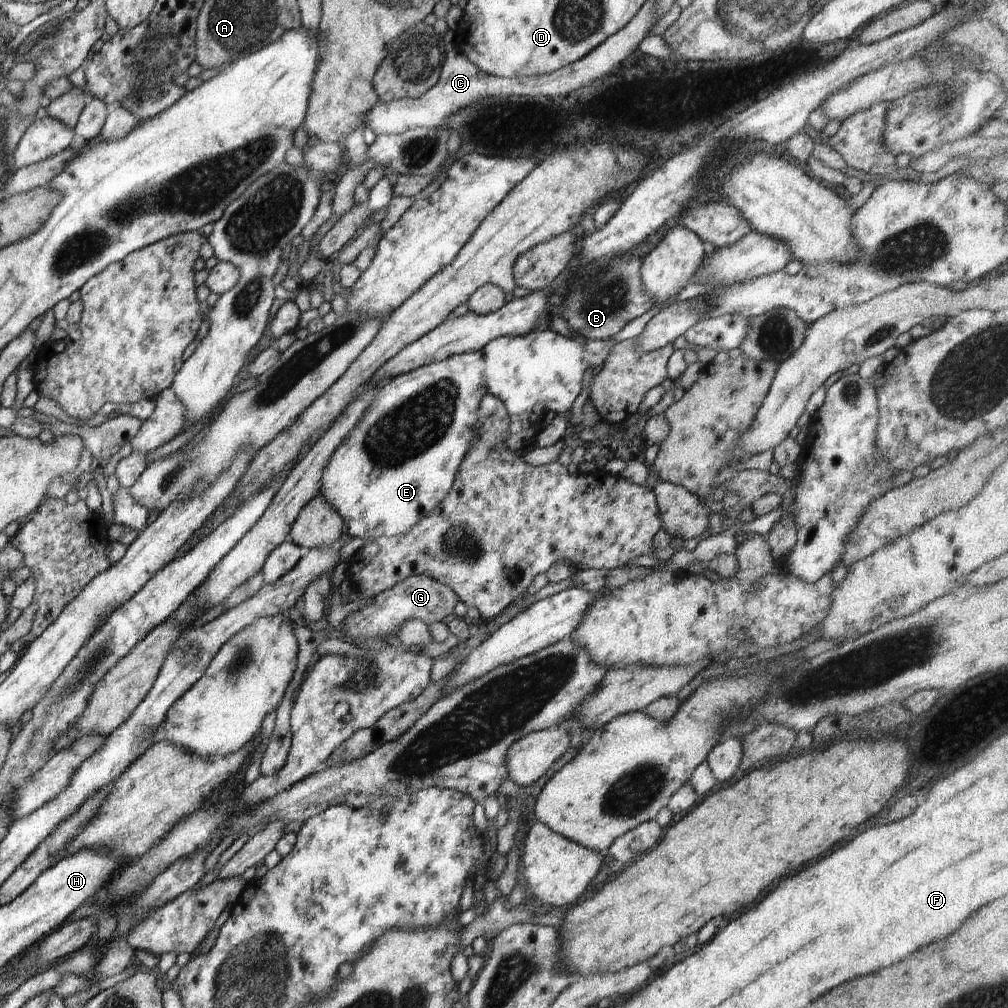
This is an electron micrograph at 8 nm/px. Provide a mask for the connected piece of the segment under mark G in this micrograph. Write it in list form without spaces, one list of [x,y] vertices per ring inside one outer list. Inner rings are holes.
[[[414,575],[395,584],[392,588],[378,593],[373,600],[360,610],[351,612],[340,624],[344,641],[354,644],[356,638],[375,637],[380,643],[384,643],[381,638],[384,636],[396,635],[399,627],[410,619],[420,619],[427,625],[433,622],[446,621],[453,616],[459,598],[456,593],[444,584],[440,584],[428,575]]]

